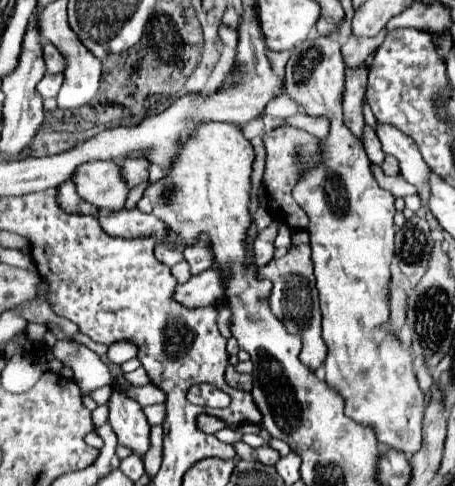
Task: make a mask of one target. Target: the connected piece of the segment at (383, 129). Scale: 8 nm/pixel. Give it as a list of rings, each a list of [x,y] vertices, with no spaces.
[[[378,124],[378,138],[382,142],[382,150],[390,156],[394,156],[400,164],[400,174],[416,186],[418,196],[428,202],[430,198],[430,186],[428,186],[428,178],[430,178],[430,166],[424,162],[416,142],[412,142],[412,138],[408,138],[404,132],[396,130],[394,126],[380,126]]]

